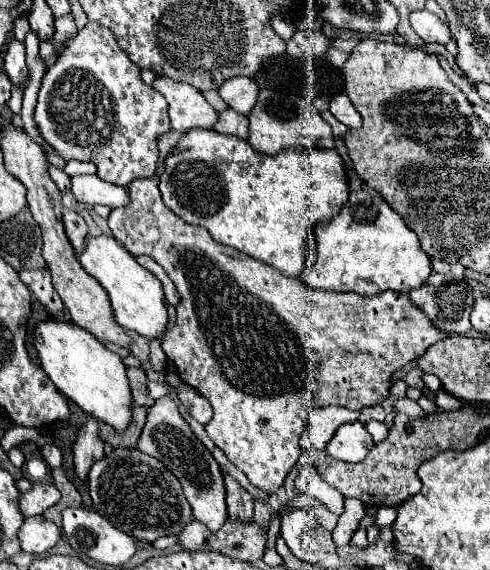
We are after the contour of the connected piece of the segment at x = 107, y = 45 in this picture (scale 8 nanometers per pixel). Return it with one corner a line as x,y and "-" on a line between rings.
88,22
72,40
68,40
56,62
46,68
42,86
38,90
34,122
40,136
58,156
64,160
76,158
94,162
102,180
124,188
136,178
150,178
156,174
158,138
170,130
166,100
152,86
142,82
140,68
120,48
116,36
96,22

